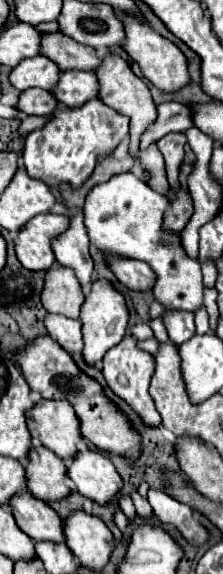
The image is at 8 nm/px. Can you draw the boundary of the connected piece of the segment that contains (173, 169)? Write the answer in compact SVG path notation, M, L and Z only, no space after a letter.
M169 133L165 135L157 147L165 159L165 167L167 167L167 179L171 183L171 187L179 185L179 165L183 163L183 147L185 147L187 139L183 133Z

